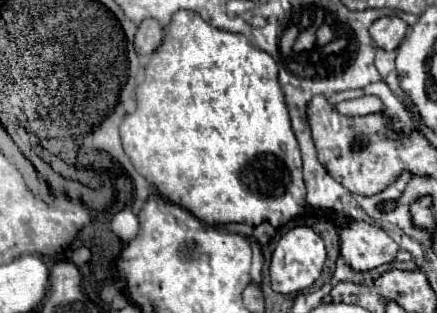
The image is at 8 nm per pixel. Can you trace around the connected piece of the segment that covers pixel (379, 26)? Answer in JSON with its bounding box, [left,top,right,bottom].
[369,16,407,50]

